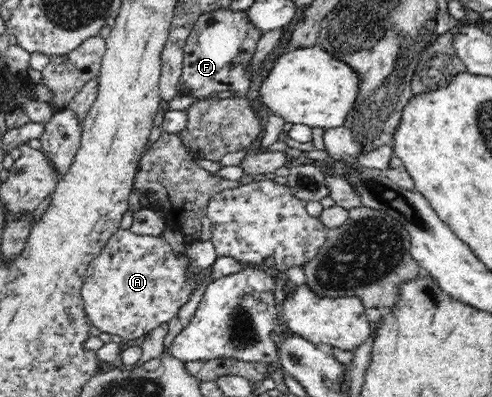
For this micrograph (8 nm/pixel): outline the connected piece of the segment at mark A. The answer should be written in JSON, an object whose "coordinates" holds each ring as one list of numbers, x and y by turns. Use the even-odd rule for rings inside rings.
{"coordinates":[[120,227,114,231,110,240,106,242,106,246,103,246,102,252,94,258,86,271,87,275,84,277,80,293,88,320,101,332,118,334,124,340,144,337,150,330,158,328,160,324,166,324,172,318,176,318,179,309,192,298,194,290,198,288,196,282,204,280,206,276,210,276,212,281,218,280,222,276,236,274,243,268,238,261,223,256,217,256,210,268,199,271,190,272,188,262,190,262,188,256,186,254,177,256,172,246,161,235,137,235,130,229]]}

